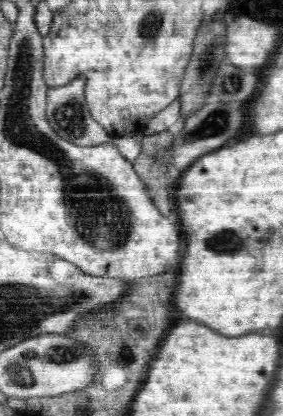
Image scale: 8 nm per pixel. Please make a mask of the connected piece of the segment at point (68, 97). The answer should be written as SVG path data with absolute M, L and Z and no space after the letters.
M77 79L73 83L49 88L46 91L46 118L55 133L68 142L78 146L94 146L110 143L112 137L109 132L91 115L86 104L84 83Z

